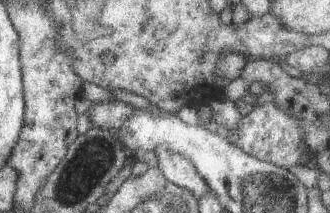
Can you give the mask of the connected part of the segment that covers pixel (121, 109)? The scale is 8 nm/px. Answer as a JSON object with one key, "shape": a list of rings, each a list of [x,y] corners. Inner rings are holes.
{"shape":[[[111,98],[105,102],[93,104],[93,107],[86,113],[91,118],[93,128],[117,132],[133,116],[133,112],[135,112],[134,106]]]}

